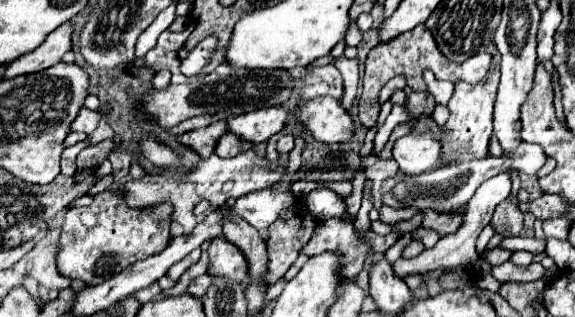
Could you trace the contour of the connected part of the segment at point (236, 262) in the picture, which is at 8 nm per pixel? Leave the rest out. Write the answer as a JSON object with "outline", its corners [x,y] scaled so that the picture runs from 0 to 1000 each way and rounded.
{"outline":[[[388,744],[370,751],[363,770],[363,864],[374,871],[391,871],[423,896],[433,896],[433,845],[430,845],[430,814],[423,808],[423,795],[405,776],[402,763],[395,763]]]}

